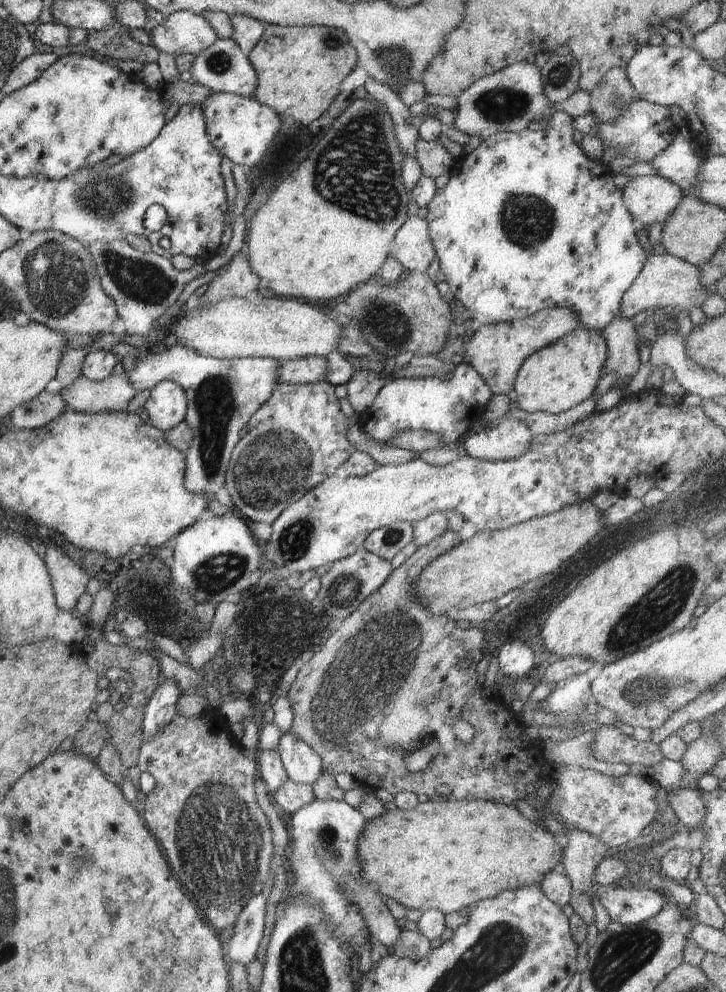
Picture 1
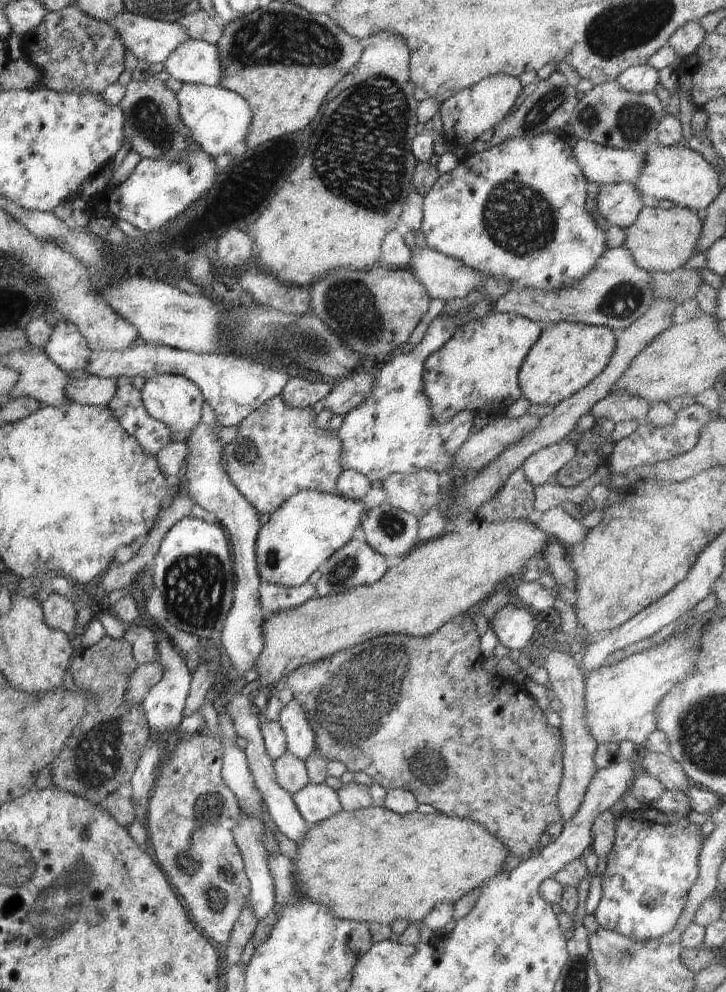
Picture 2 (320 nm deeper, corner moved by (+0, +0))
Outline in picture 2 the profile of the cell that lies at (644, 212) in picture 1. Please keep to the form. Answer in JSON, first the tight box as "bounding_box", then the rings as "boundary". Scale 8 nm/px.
{"bounding_box":[598,182,645,229],"boundary":[[[628,182],[600,185],[598,190],[598,212],[608,226],[622,229],[632,226],[645,207],[642,194]]]}

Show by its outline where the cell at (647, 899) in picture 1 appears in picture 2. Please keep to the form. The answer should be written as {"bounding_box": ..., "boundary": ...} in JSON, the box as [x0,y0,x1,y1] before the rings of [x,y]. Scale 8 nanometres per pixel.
{"bounding_box":[594,803,704,940],"boundary":[[[644,803],[636,812],[624,812],[616,820],[616,840],[613,850],[607,855],[608,865],[602,875],[602,898],[594,912],[600,928],[644,940],[660,938],[670,932],[682,916],[688,888],[698,877],[698,856],[704,842],[700,828],[688,817],[660,812],[654,808],[654,803]]]}

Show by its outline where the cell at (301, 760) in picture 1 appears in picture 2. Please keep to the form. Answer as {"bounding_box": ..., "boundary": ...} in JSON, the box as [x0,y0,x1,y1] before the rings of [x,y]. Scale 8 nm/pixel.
{"bounding_box":[279,698,316,762],"boundary":[[[293,698],[282,707],[279,718],[287,738],[287,750],[305,762],[316,748],[316,743],[313,728],[308,722],[303,706]]]}

